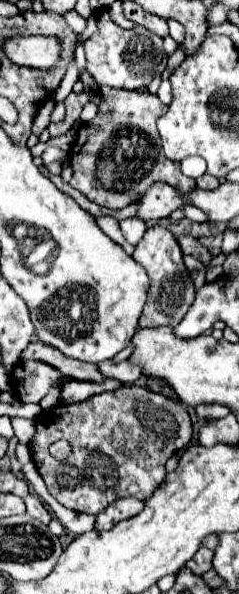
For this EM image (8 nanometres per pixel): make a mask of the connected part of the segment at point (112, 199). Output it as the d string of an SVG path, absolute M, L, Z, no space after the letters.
M100 87L98 95L102 97L98 115L80 127L70 151L70 163L74 167L70 185L74 189L102 207L122 209L138 201L156 181L170 183L182 191L196 187L196 183L188 181L188 177L182 173L180 163L162 155L162 141L156 129L156 119L168 111L168 105L164 105L158 95L148 93L146 87L138 91Z

